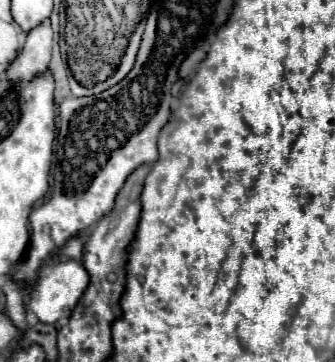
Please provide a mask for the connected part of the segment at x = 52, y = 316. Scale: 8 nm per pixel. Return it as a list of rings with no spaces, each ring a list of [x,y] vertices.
[[[60,260],[54,264],[48,264],[42,268],[34,288],[30,290],[30,296],[26,298],[26,308],[38,316],[40,322],[54,324],[58,320],[66,320],[74,306],[78,304],[84,288],[88,286],[88,274],[82,266],[82,262],[74,260]]]

